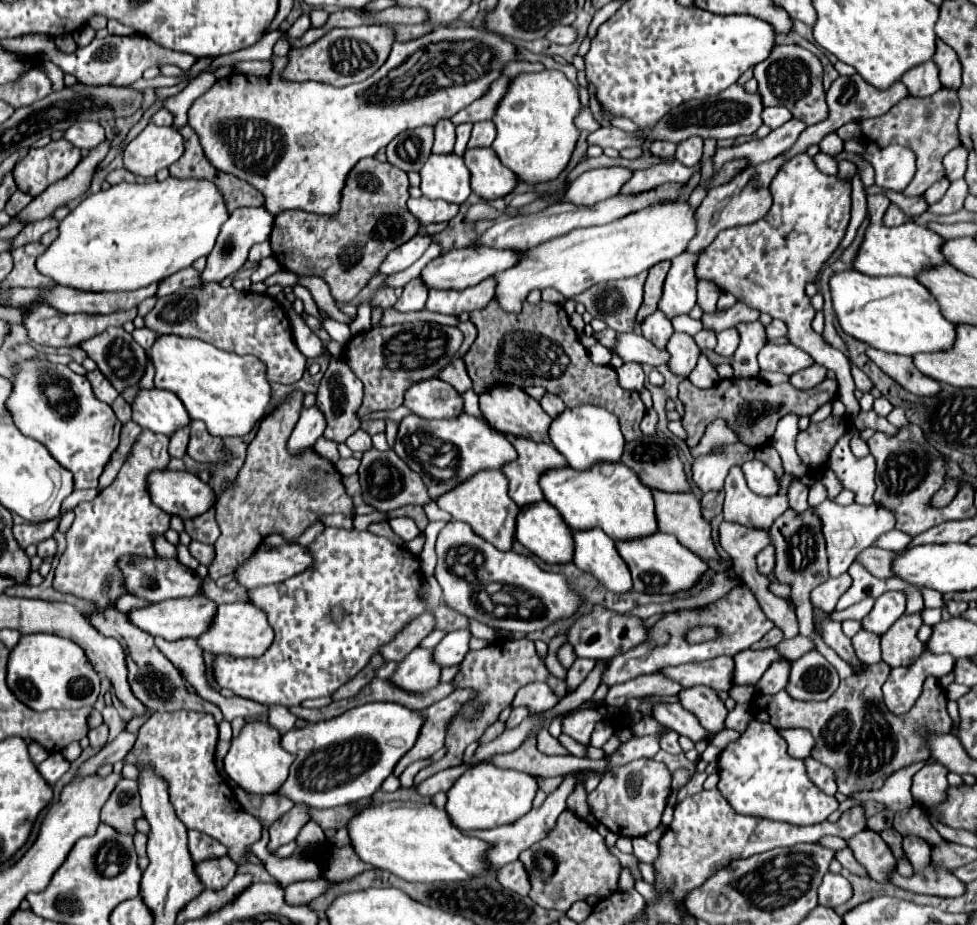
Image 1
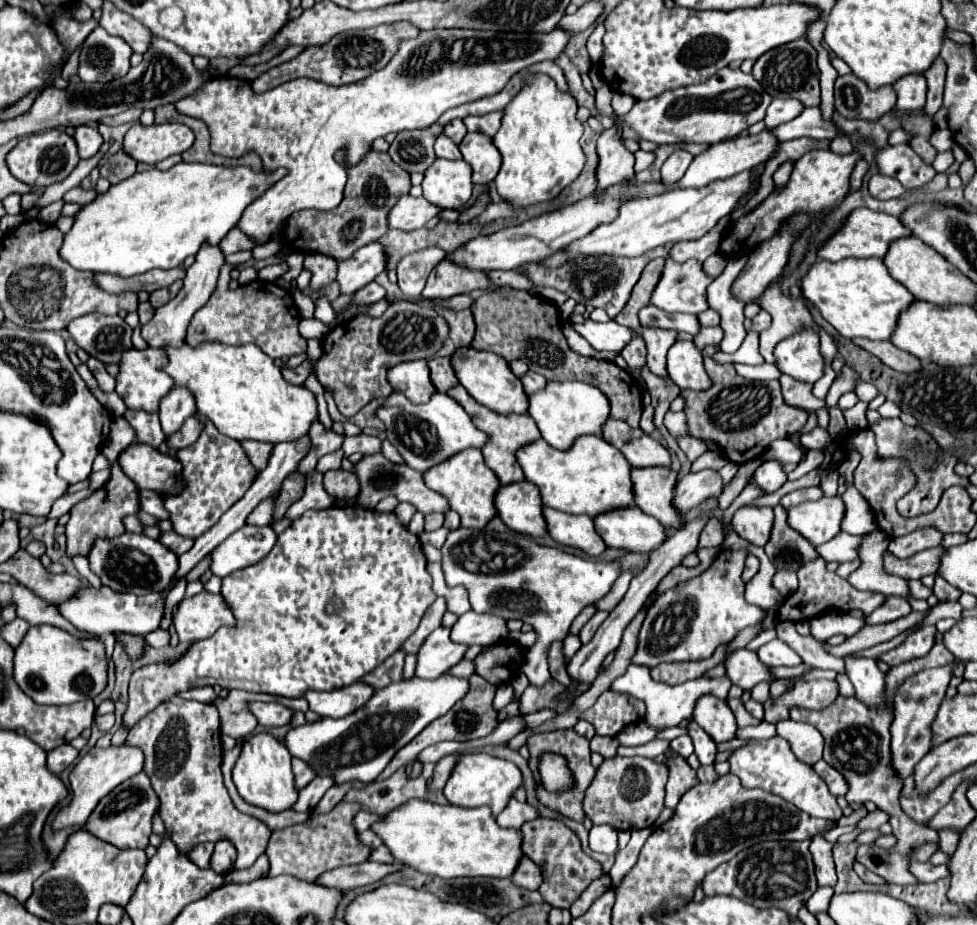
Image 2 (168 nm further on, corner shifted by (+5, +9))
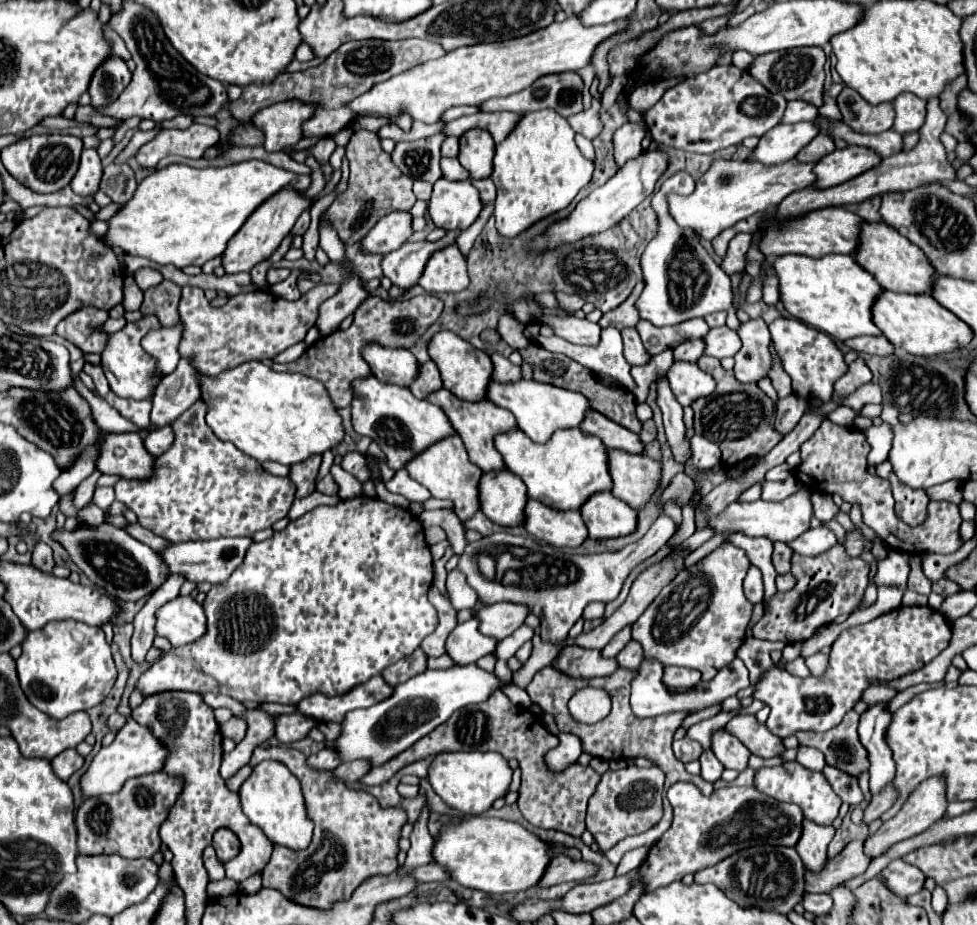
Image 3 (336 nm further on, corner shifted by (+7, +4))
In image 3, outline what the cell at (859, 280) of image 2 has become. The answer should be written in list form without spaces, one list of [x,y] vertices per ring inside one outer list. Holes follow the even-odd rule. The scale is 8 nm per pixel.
[[[782,255],[774,261],[774,269],[780,279],[780,297],[792,317],[840,341],[860,335],[882,335],[872,321],[872,305],[884,289],[852,255],[826,255],[824,259]]]

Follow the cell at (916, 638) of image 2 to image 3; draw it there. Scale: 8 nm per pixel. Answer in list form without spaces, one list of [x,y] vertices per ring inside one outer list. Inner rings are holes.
[[[898,607],[870,623],[846,629],[832,645],[830,667],[822,677],[798,679],[778,667],[764,671],[754,685],[754,699],[768,703],[772,709],[765,725],[778,737],[788,737],[800,729],[828,731],[860,699],[868,679],[896,679],[924,667],[948,647],[950,635],[950,625],[938,611],[930,607]]]

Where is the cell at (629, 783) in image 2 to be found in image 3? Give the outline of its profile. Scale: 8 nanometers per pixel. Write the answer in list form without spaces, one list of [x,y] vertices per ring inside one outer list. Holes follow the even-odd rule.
[[[624,767],[624,769],[608,769],[594,795],[588,799],[588,815],[586,829],[596,837],[600,851],[608,851],[614,843],[628,835],[638,835],[652,825],[656,825],[662,817],[662,793],[664,793],[664,775],[658,767],[642,769],[642,767]],[[630,785],[632,785],[632,803],[630,803]]]

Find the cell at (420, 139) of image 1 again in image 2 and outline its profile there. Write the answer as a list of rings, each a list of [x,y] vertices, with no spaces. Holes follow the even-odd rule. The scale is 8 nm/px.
[[[432,124],[424,130],[404,130],[390,144],[390,158],[398,162],[406,172],[426,172],[436,160],[434,142],[444,132],[440,124]]]

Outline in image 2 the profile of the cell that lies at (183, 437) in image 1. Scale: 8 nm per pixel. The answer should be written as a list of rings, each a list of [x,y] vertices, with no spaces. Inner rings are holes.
[[[174,386],[162,400],[160,400],[160,424],[164,434],[172,434],[180,428],[180,424],[196,412],[194,396],[186,386]]]

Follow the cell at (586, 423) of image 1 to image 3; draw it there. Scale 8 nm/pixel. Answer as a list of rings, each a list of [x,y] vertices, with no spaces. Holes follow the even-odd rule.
[[[534,379],[518,381],[518,383],[496,383],[492,381],[488,387],[488,399],[508,411],[514,413],[520,431],[532,437],[536,443],[546,443],[554,431],[580,427],[586,411],[592,411],[586,395],[568,391],[550,383],[538,383]]]

